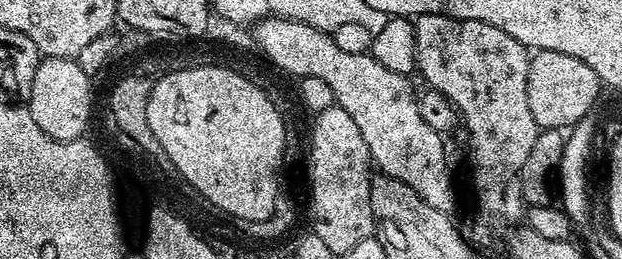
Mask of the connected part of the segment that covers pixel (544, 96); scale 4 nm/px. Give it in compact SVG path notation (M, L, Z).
M536 50L529 58L527 71L527 103L531 103L531 115L535 115L538 130L568 130L598 104L602 82L575 55L563 55L563 51Z

